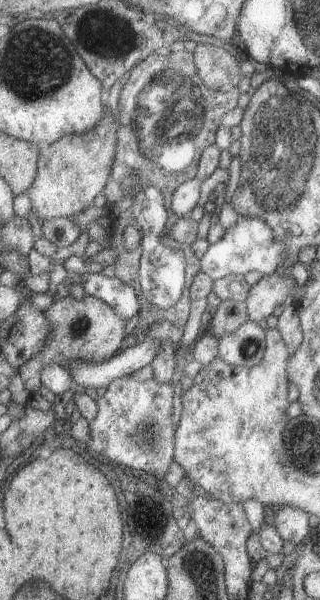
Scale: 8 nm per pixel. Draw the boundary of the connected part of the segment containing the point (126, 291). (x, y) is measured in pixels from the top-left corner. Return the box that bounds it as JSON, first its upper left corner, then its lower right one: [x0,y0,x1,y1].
[82,272,140,319]

